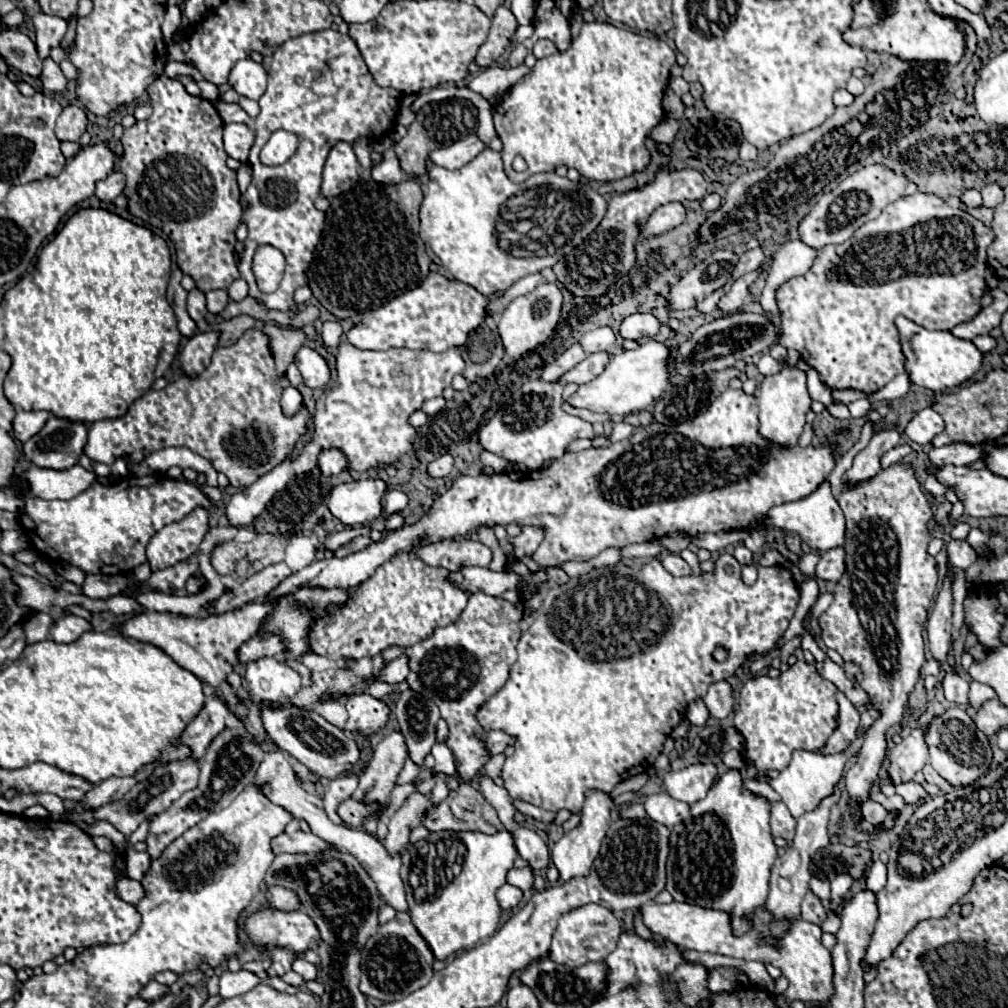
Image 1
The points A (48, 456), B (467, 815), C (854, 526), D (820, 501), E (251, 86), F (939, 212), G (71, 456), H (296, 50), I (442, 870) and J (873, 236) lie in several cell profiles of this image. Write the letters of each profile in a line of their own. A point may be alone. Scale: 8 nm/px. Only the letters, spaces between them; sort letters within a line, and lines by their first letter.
A G
B
C
D
E
F J
H
I

